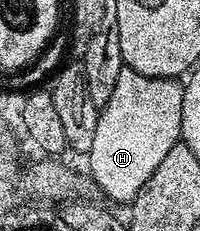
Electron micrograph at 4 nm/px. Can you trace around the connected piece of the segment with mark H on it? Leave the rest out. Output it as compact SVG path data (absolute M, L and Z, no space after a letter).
M123 68L119 72L119 76L115 80L115 84L111 88L111 100L107 100L105 106L100 107L100 114L98 116L98 123L96 125L95 140L92 141L91 150L87 155L88 163L88 177L93 177L93 182L110 198L113 202L124 202L124 204L132 203L136 198L136 193L143 188L143 184L147 183L147 180L150 179L155 168L162 163L163 158L167 155L167 152L171 151L171 148L174 148L177 143L182 141L181 139L181 126L180 120L182 119L183 113L183 94L184 94L184 85L176 78L152 78L151 76L143 76L139 72L130 70L128 68Z

